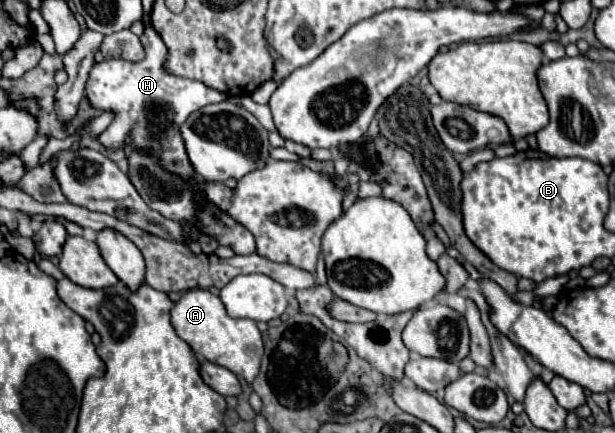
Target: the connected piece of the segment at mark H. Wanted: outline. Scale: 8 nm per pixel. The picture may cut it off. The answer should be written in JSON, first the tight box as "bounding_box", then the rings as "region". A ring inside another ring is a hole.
{"bounding_box":[85,25,227,181],"region":[[[147,25],[145,59],[137,63],[123,61],[123,59],[109,59],[103,63],[95,63],[85,91],[87,91],[89,101],[95,107],[115,113],[113,123],[99,135],[99,141],[107,149],[123,147],[125,135],[129,129],[129,135],[133,137],[133,145],[145,151],[151,151],[153,155],[159,155],[167,171],[183,175],[183,179],[199,181],[195,171],[191,171],[191,163],[187,159],[187,153],[185,153],[185,147],[179,135],[179,127],[185,123],[185,119],[193,111],[209,103],[219,103],[227,99],[227,95],[199,81],[191,81],[191,79],[165,73],[163,71],[165,57],[167,57],[167,47],[163,47],[163,41],[155,33],[155,29]],[[131,123],[135,123],[135,131],[131,131]]]}

